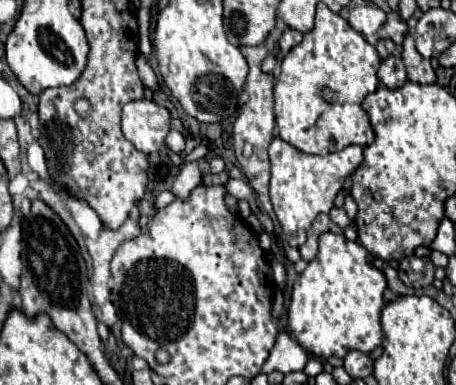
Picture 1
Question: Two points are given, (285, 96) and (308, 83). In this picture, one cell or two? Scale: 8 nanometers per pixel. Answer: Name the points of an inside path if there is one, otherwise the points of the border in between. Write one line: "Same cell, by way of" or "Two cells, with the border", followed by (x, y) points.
Same cell, by way of (284, 95)

